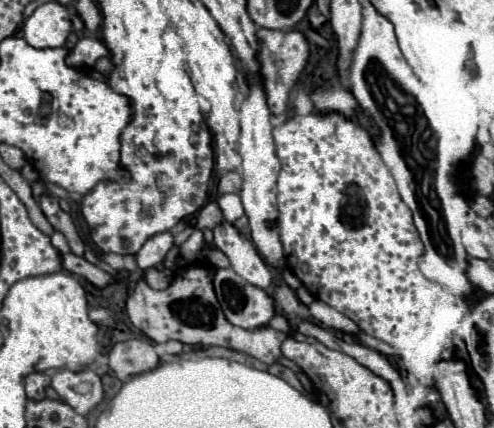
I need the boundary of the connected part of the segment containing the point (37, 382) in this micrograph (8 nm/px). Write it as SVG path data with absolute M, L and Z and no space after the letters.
M29 374L25 378L25 392L27 392L27 398L31 400L37 400L37 398L45 398L45 388L49 384L49 376L47 374Z

